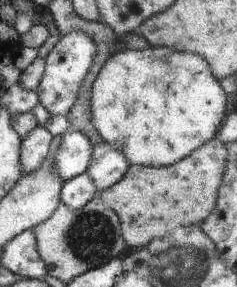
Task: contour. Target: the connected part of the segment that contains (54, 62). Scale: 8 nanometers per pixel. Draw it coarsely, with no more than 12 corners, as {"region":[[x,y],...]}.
{"region":[[64,35],[46,57],[38,89],[54,116],[72,114],[98,42]]}

